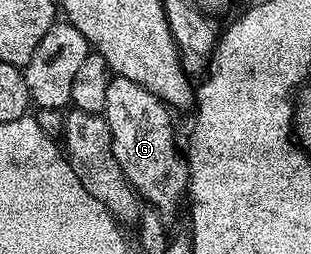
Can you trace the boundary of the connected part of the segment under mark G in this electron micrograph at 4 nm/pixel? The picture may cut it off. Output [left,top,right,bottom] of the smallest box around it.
[102,76,189,215]

